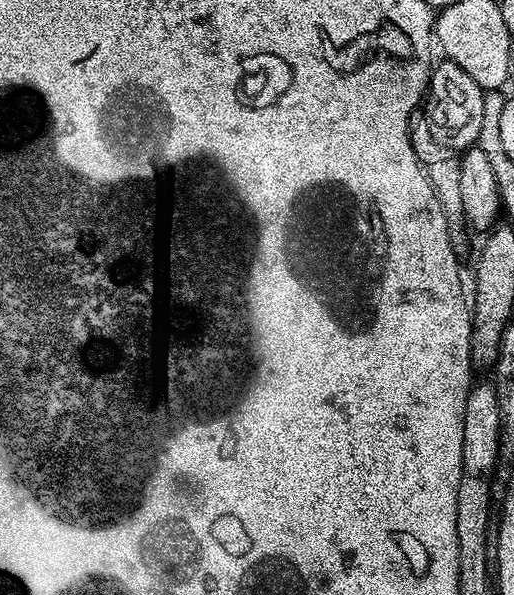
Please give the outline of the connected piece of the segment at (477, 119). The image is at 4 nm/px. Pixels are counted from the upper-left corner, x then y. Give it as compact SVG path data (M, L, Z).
M440 59L435 62L431 77L428 78L428 92L426 97L426 116L430 127L434 131L434 139L438 139L438 143L442 143L446 147L463 151L469 149L472 145L477 144L482 131L482 115L484 114L484 95L485 90L478 87L478 83L474 83L474 79L470 79L470 75L466 75L466 71L462 71L462 67L458 67L458 63L447 59Z

